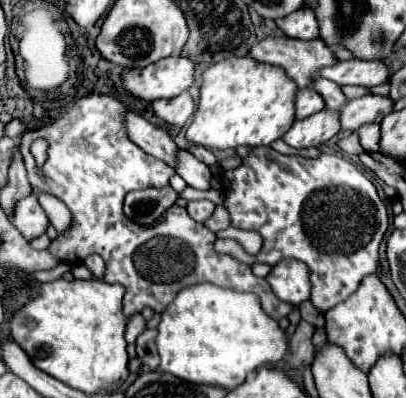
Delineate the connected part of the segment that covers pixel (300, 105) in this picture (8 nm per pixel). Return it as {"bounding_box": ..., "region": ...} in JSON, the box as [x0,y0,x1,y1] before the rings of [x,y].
{"bounding_box":[296,88,326,120],"region":[[[314,88],[298,90],[298,94],[296,94],[296,118],[298,120],[324,110],[324,106],[326,106],[324,98]]]}

